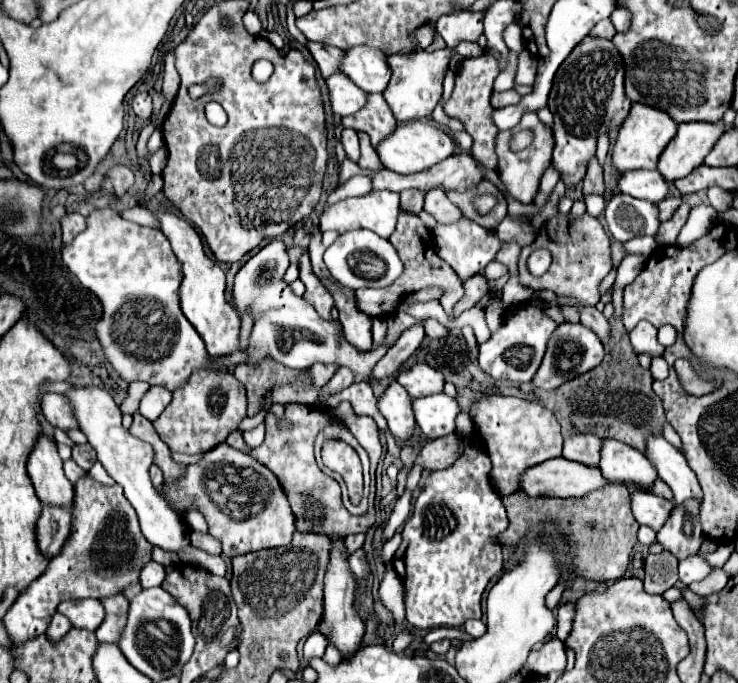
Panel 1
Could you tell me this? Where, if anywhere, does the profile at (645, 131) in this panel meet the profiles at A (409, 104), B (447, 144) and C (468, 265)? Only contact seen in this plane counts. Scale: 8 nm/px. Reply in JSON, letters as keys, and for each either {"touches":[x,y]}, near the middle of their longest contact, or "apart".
{"A":"apart","B":"apart","C":"apart"}

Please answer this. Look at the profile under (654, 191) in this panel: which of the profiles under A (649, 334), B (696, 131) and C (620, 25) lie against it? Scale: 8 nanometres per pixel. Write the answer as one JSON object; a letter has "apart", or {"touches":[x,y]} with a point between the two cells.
{"A":"apart","B":{"touches":[662,176]},"C":"apart"}

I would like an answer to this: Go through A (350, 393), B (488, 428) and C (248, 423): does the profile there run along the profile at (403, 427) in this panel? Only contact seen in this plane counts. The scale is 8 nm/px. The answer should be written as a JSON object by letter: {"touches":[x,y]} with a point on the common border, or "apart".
{"A":{"touches":[381,414]},"B":"apart","C":"apart"}

